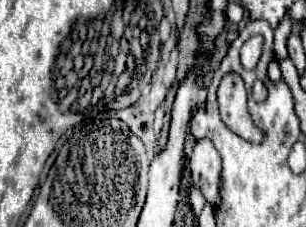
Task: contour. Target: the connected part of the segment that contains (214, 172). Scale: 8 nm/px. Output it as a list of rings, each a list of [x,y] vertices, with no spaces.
[[[209,139],[197,141],[189,159],[189,169],[191,169],[191,183],[201,187],[209,203],[219,205],[221,155],[215,151],[215,145]]]

